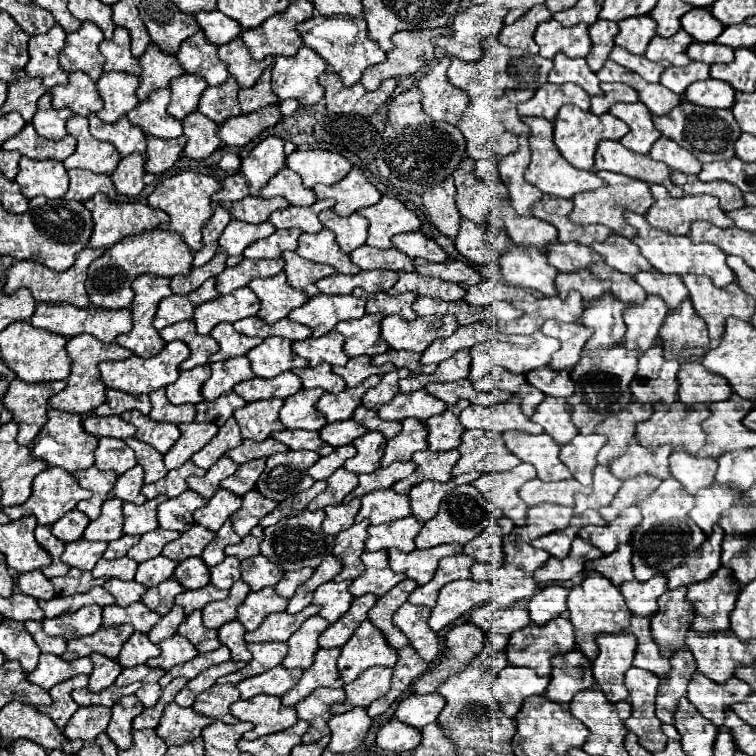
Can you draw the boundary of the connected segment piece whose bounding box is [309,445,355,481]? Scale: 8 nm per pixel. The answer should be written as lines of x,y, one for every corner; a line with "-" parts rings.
343,445
343,447
337,447
333,449
331,455
325,455
321,457
313,467
309,467
309,475
315,479
315,481
325,481
329,479
339,467
343,467
343,463
355,455
355,447
353,445

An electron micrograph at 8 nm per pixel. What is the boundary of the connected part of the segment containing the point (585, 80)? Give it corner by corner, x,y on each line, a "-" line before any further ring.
563,53
555,55
555,65
549,73
549,83
577,83
583,87
589,95
601,95
599,79
597,75
587,67
585,59
569,59

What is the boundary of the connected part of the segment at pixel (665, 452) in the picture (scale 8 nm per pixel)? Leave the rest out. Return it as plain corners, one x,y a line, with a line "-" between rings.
631,439
627,453
613,459
609,469
613,475
617,475
619,479
629,479
635,475
655,475
659,479
669,479
671,471
669,471
669,447
659,447
655,451
649,451
647,447
641,447
635,439

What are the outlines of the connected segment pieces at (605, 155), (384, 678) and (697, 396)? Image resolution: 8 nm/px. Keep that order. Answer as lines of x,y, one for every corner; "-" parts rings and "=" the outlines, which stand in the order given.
619,141
599,143
595,153
595,169
597,171
613,171
627,177
635,177
645,183
659,183
667,187
671,197
683,197
681,187
669,181
669,167
665,163
653,161
649,155
639,155
625,149
=
371,667
357,681
343,687
347,699
345,699
345,703
337,703
333,707
333,711
341,713
341,709
345,709
345,707
349,711
353,707
367,709
371,703
375,703
377,699
381,699
389,693
391,677
393,677
393,669
389,669
389,667
=
699,361
681,365
677,381
679,381
679,401
685,405
725,401
733,393
725,377
709,373

